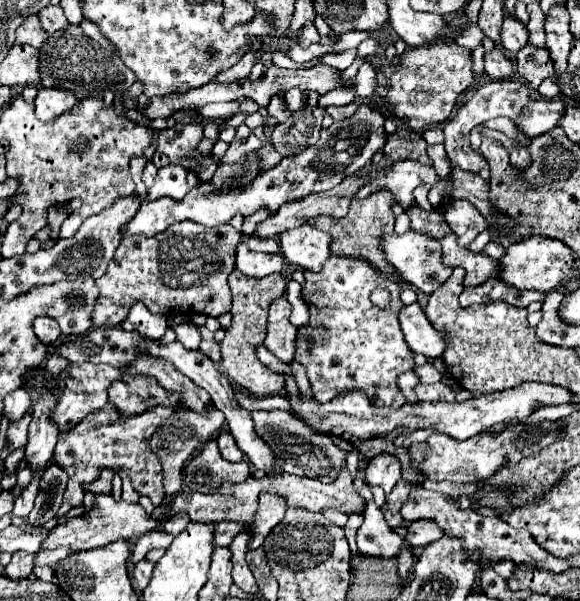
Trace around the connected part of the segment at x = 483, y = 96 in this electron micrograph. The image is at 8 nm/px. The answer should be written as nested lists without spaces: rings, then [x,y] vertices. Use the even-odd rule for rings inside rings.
[[[490,81],[486,85],[482,85],[476,95],[458,109],[458,113],[444,125],[444,135],[446,135],[446,141],[444,141],[444,147],[446,147],[446,153],[452,161],[454,167],[458,169],[464,169],[468,173],[478,173],[480,169],[488,167],[486,163],[486,157],[482,157],[480,153],[476,153],[472,147],[470,147],[470,129],[476,127],[478,123],[484,123],[488,119],[494,119],[494,117],[508,117],[512,121],[520,119],[524,113],[524,105],[528,105],[530,99],[530,89],[520,83],[520,81]]]

